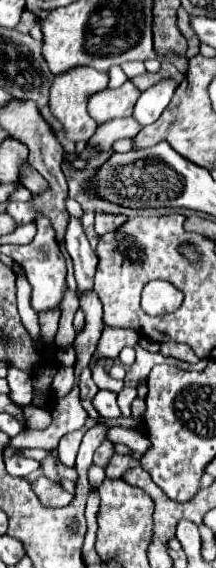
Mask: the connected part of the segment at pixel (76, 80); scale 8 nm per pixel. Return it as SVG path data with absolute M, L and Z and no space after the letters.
M76 67L54 79L54 83L50 87L50 109L64 123L66 137L70 141L88 141L94 135L98 123L88 115L86 103L88 103L90 95L94 95L106 87L108 87L108 73L92 71L92 67Z

